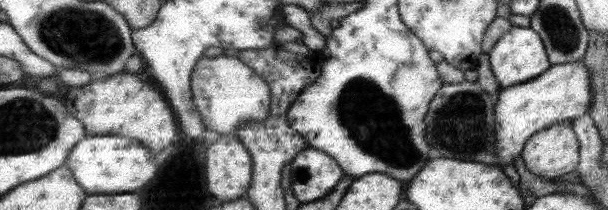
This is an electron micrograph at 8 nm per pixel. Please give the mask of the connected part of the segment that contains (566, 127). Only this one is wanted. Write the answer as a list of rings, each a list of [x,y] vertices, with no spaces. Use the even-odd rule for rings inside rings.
[[[571,122],[553,124],[527,140],[520,154],[531,173],[547,180],[571,173],[579,165],[579,143]]]

